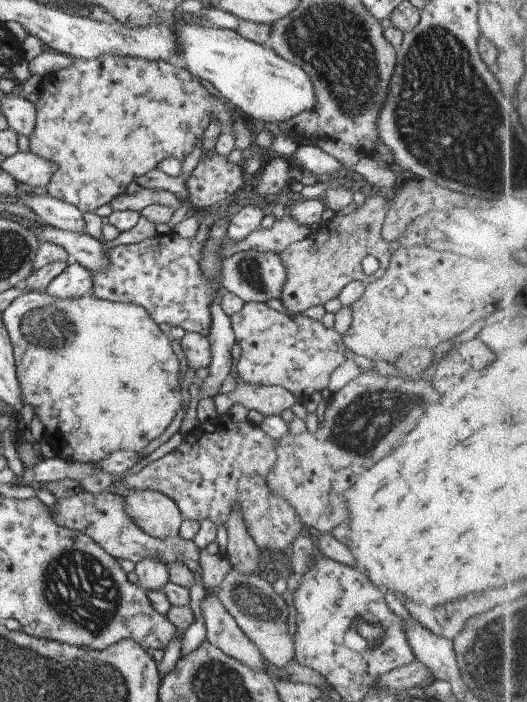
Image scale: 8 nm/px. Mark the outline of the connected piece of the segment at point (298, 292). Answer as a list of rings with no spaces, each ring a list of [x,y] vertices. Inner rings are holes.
[[[366,190],[363,206],[355,207],[349,214],[337,211],[333,218],[319,224],[314,233],[310,232],[303,240],[290,244],[278,254],[285,269],[285,282],[278,299],[287,314],[300,315],[311,306],[325,304],[337,297],[343,286],[352,280],[366,284],[381,278],[392,253],[389,242],[381,238],[385,212],[389,208],[388,196],[382,191]],[[365,256],[373,256],[378,262],[372,274],[363,273],[361,261]]]

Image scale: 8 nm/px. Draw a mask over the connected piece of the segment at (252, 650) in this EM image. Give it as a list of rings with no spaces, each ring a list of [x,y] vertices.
[[[211,590],[209,594],[203,596],[199,608],[205,626],[205,641],[223,654],[243,663],[243,666],[254,671],[265,671],[262,654],[243,634],[229,612],[223,608],[216,590]]]

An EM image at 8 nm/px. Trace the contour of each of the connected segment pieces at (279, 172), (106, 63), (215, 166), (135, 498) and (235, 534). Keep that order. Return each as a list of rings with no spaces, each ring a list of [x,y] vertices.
[[[281,156],[266,159],[258,173],[257,184],[253,187],[254,197],[279,193],[287,190],[287,169],[291,167],[288,158]]]
[[[103,54],[103,56],[98,56],[91,60],[75,58],[73,64],[69,64],[67,68],[52,70],[41,79],[34,106],[36,112],[35,128],[28,136],[28,152],[45,158],[57,166],[57,170],[53,172],[53,176],[49,178],[44,186],[47,192],[46,195],[55,200],[65,202],[65,204],[76,206],[82,213],[94,212],[98,206],[109,204],[115,196],[121,196],[129,182],[133,182],[149,173],[152,169],[156,169],[163,158],[173,157],[182,161],[193,150],[193,146],[199,142],[199,139],[202,138],[202,132],[211,120],[221,122],[225,129],[230,128],[231,120],[233,120],[233,108],[229,104],[223,104],[223,101],[215,98],[213,94],[209,94],[199,81],[185,69],[175,67],[162,60],[155,62],[141,60],[141,58],[121,58],[121,56],[113,56],[113,54]]]
[[[211,150],[202,154],[185,181],[187,198],[193,206],[210,211],[241,188],[241,166]]]
[[[125,486],[109,488],[111,494],[123,498],[123,510],[127,518],[154,539],[173,538],[178,535],[183,518],[171,498],[157,491],[127,490]]]
[[[233,506],[231,514],[227,516],[227,524],[224,526],[227,532],[227,545],[225,556],[232,568],[241,574],[260,574],[261,559],[257,555],[258,548],[254,540],[247,534],[247,528],[243,526],[239,508]]]

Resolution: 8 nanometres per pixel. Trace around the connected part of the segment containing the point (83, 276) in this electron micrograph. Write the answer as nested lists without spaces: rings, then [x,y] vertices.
[[[68,263],[44,290],[51,296],[65,299],[89,295],[93,286],[91,271],[77,263]]]

